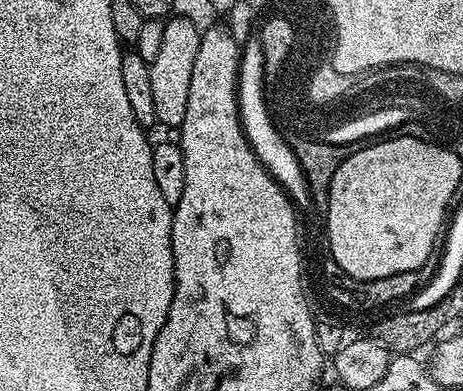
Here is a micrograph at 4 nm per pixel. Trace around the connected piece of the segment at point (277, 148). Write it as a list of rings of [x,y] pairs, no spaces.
[[[247,38],[246,43],[241,48],[238,65],[238,112],[240,113],[242,128],[258,160],[280,184],[287,196],[294,201],[298,201],[298,198],[305,200],[309,191],[307,183],[304,181],[303,170],[300,169],[295,154],[292,153],[285,139],[279,134],[270,115],[264,94],[264,75],[262,49],[255,39]]]

